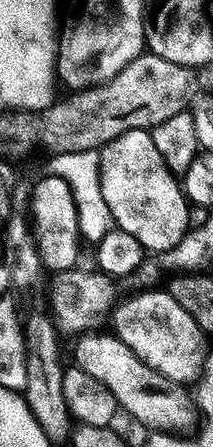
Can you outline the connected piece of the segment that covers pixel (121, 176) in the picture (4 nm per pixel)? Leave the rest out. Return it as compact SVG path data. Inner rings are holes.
M130 130L99 149L102 198L110 206L115 227L134 234L149 253L171 253L172 248L188 231L189 203L181 181L162 162L158 146L148 130Z

